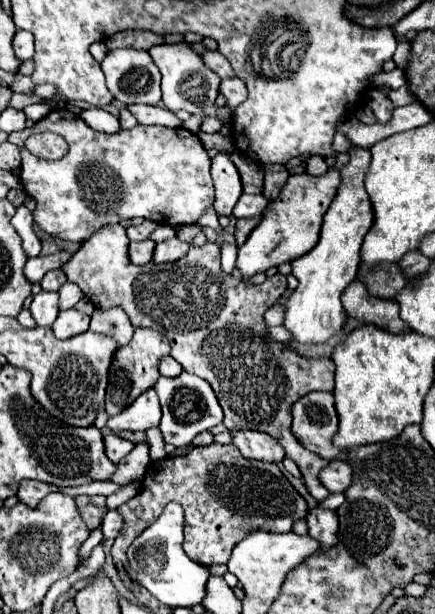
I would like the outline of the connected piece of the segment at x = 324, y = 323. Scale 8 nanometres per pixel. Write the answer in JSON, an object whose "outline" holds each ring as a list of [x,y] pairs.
{"outline":[[[352,146],[348,150],[348,164],[342,166],[340,176],[342,182],[338,192],[324,214],[324,224],[320,232],[318,244],[304,256],[292,262],[292,274],[298,278],[298,288],[286,300],[286,320],[284,326],[294,334],[294,338],[302,344],[326,342],[332,334],[336,334],[344,320],[346,312],[342,308],[340,296],[344,288],[356,278],[360,268],[360,246],[374,222],[374,208],[364,188],[364,176],[370,164],[370,150]]]}

